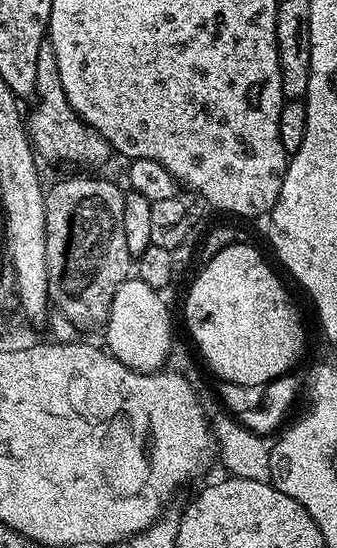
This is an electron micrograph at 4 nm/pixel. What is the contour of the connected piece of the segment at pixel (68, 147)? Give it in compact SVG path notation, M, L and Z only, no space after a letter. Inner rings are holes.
M48 44L39 48L35 88L37 93L32 103L33 111L27 114L29 141L34 151L42 159L54 158L57 162L70 162L73 166L103 165L111 155L109 142L103 140L103 136L99 136L99 132L95 132L95 128L91 128L71 108L67 92L63 92L63 80L59 80L59 64L55 64L55 52Z

